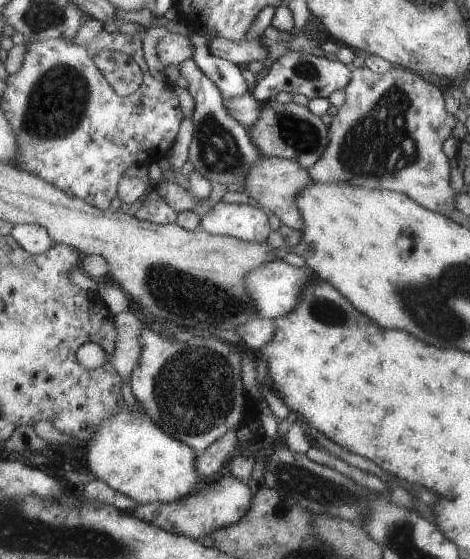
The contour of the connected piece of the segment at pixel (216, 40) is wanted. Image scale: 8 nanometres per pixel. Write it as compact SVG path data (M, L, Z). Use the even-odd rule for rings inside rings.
M214 37L210 41L211 52L218 57L227 59L233 64L251 64L253 60L267 62L269 46L260 37L243 41L230 41L223 37Z

